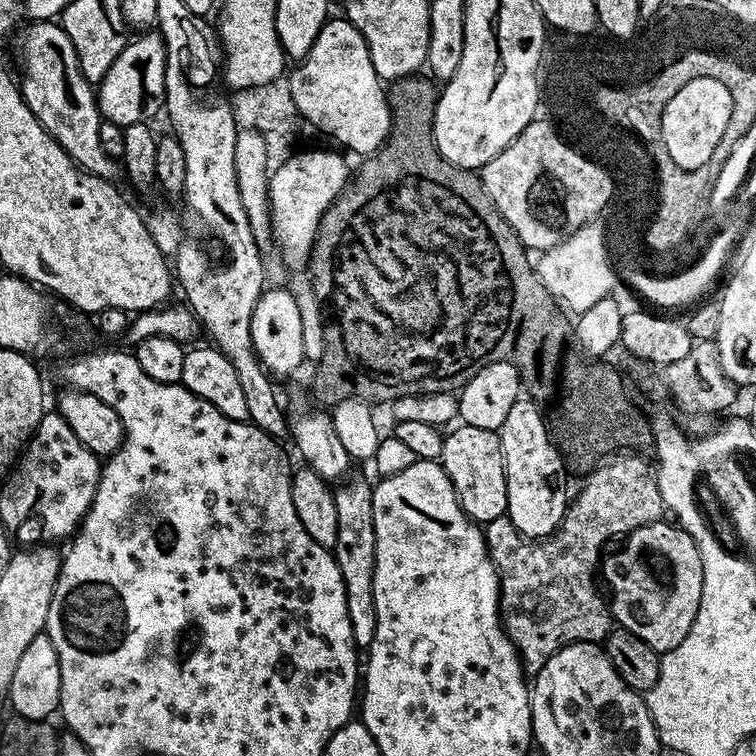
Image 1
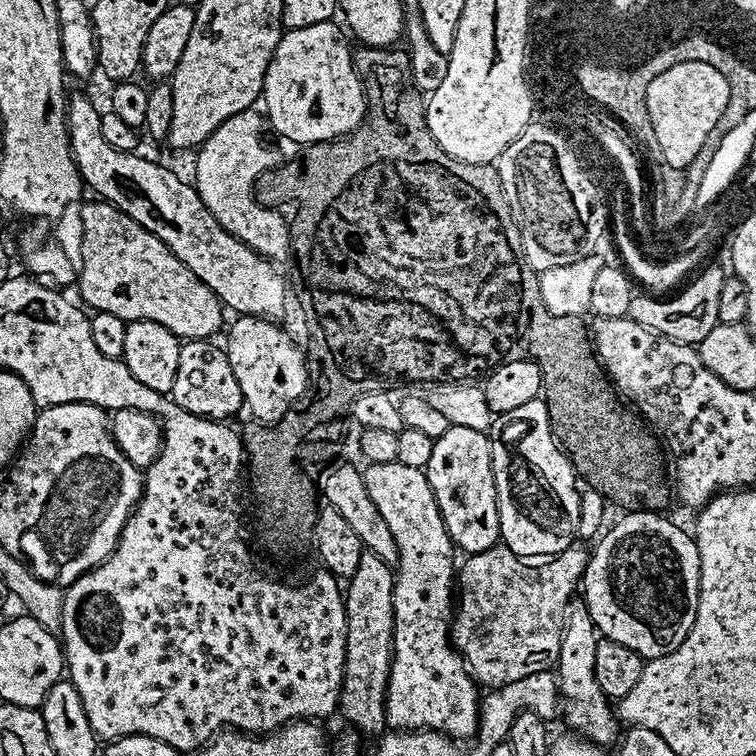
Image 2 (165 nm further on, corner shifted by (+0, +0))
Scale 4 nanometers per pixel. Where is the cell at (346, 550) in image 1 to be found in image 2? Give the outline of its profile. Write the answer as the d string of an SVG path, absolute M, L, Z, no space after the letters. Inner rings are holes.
M364 550L360 553L358 568L352 576L347 577L346 591L343 593L348 629L344 646L344 682L340 685L338 712L352 723L349 725L355 731L365 737L379 737L386 728L384 696L388 693L388 670L392 665L393 583L394 572L388 563L373 552Z

